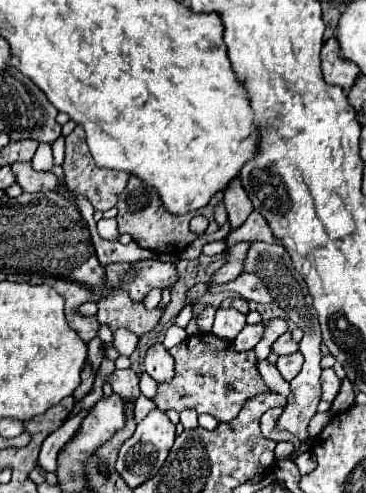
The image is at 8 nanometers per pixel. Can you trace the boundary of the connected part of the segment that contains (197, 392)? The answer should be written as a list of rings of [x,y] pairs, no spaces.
[[[198,333],[198,335],[186,337],[182,343],[170,349],[170,355],[176,361],[174,377],[172,381],[158,383],[158,391],[152,399],[156,407],[162,411],[174,409],[180,413],[184,409],[194,409],[198,415],[210,413],[218,421],[226,423],[240,413],[242,405],[250,397],[270,391],[256,369],[254,349],[238,353],[230,341],[218,339],[212,333],[208,335]]]

